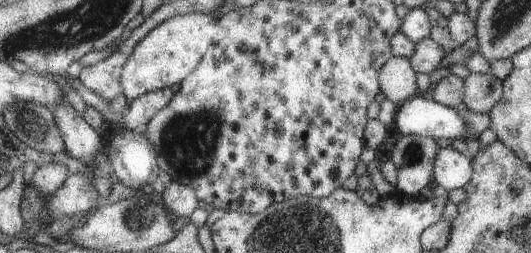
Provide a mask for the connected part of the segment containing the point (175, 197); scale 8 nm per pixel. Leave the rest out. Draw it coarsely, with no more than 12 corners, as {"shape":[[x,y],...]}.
{"shape":[[166,179],[165,207],[191,217],[201,203],[190,185]]}

